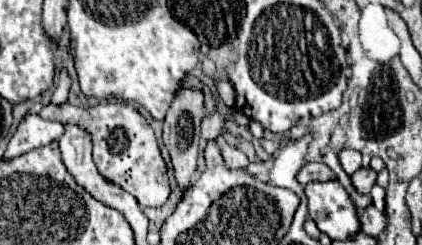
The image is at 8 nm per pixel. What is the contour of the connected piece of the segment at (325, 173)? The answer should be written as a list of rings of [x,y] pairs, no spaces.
[[[308,162],[300,172],[298,172],[298,182],[302,186],[306,186],[308,182],[326,182],[326,180],[336,180],[334,172],[330,172],[330,168],[326,168],[326,164],[318,164],[318,162]]]

